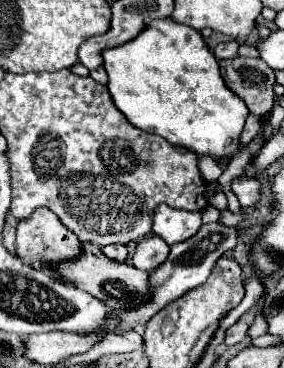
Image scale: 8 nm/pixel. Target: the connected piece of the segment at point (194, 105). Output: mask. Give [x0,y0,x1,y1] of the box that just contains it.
[101,18,249,158]

